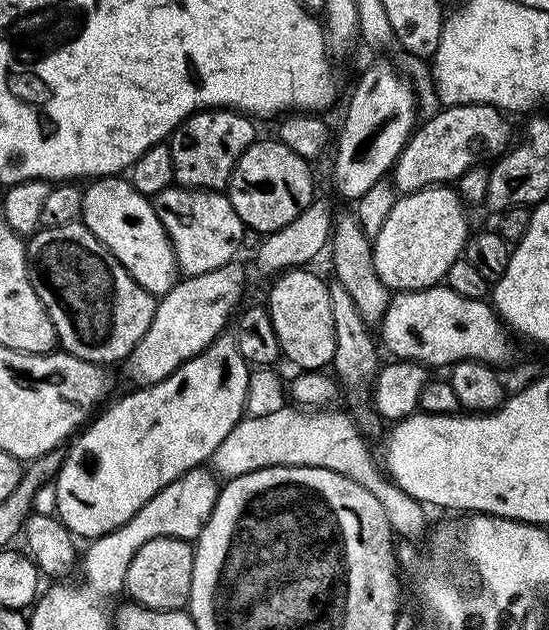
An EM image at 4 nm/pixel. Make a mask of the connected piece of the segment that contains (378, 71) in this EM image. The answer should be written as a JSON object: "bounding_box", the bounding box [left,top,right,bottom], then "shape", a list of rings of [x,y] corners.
{"bounding_box":[332,61,418,200],"shape":[[[379,61],[366,67],[364,75],[357,80],[340,126],[340,139],[334,142],[336,163],[332,166],[332,182],[337,192],[349,200],[361,198],[395,167],[396,157],[418,122],[411,82],[399,74],[391,62]]]}

